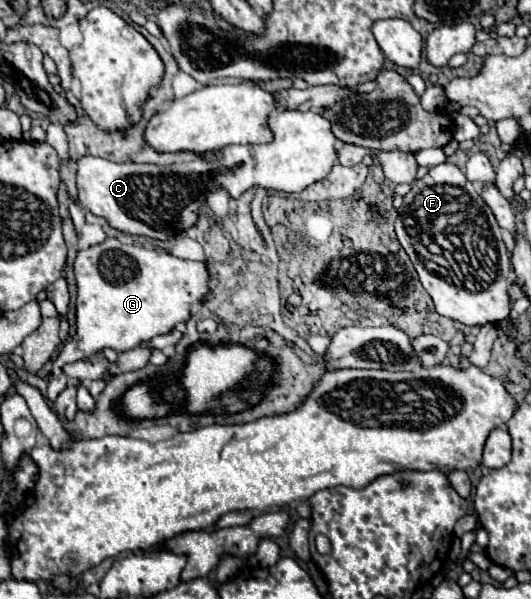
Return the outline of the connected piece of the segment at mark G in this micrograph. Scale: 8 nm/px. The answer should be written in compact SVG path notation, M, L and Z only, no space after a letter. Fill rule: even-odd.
M105 239L77 253L77 329L75 335L63 343L49 379L47 397L55 401L67 387L67 375L61 371L65 363L87 359L111 347L115 351L129 351L141 341L171 331L177 323L189 319L191 305L205 299L209 293L209 273L203 263L185 261L171 253L155 253L139 245L125 245L117 239Z

